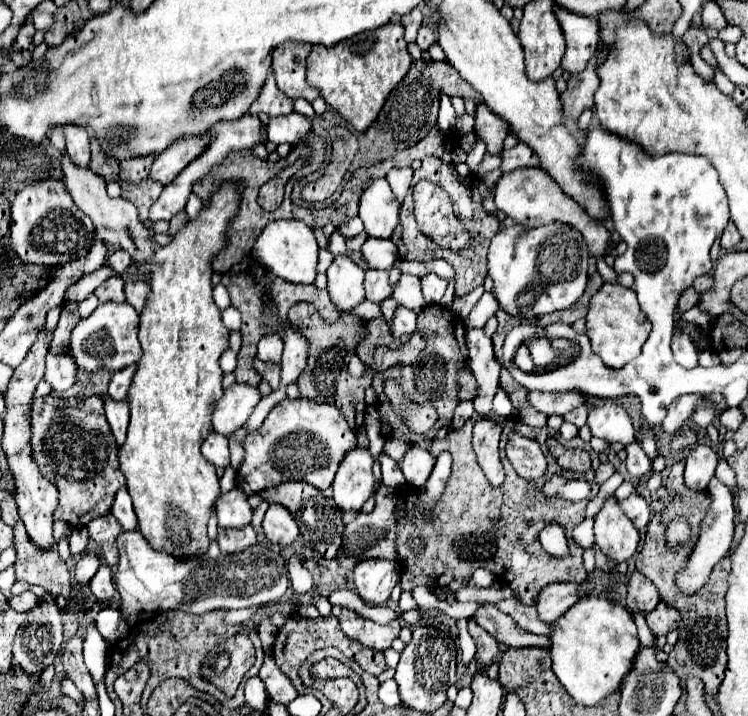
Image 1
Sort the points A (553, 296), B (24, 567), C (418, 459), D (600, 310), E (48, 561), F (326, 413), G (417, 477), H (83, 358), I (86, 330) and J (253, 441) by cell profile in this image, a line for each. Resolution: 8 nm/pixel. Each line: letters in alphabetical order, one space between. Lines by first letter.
A
B E
C G
D
F J
H I

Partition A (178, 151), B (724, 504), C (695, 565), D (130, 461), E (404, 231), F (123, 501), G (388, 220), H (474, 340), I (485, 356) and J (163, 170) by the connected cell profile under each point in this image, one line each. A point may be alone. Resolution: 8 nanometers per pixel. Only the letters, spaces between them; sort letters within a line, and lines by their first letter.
A J
B C
D
E
F
G
H I

